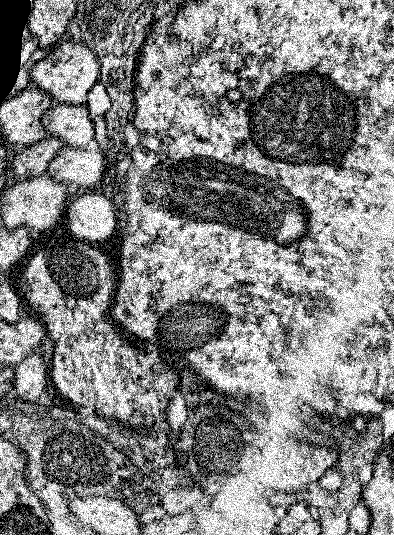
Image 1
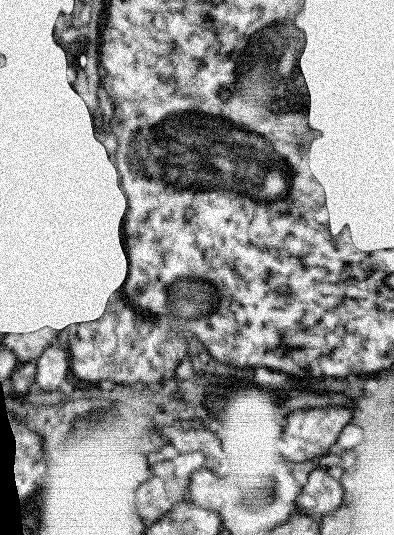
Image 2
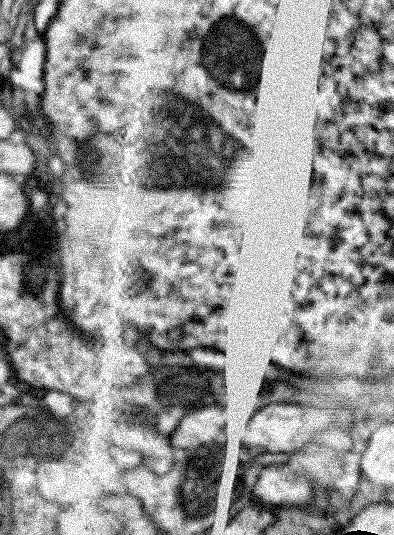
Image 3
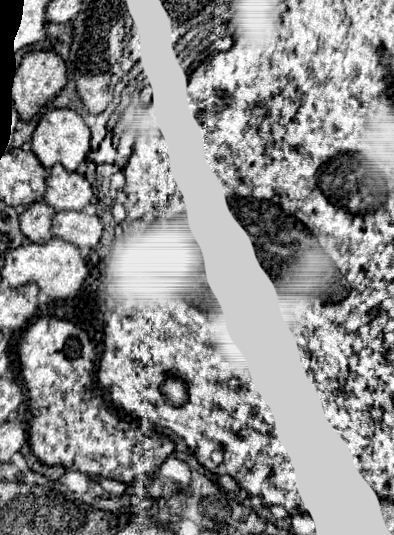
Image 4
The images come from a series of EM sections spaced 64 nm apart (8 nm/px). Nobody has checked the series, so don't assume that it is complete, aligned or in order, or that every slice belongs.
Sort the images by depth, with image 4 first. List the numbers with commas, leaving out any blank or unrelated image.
4, 3, 2, 1

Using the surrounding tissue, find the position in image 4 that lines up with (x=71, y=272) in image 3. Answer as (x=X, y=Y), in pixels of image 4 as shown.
(x=113, y=345)

